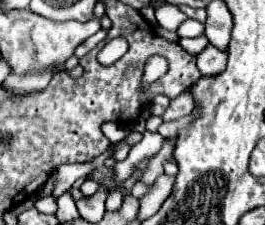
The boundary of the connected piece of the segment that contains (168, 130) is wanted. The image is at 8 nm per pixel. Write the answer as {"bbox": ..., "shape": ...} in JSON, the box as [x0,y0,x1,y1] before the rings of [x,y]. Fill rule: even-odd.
{"bbox":[159,106,199,138],"shape":[[[197,106],[191,114],[179,118],[179,120],[173,120],[173,122],[165,122],[165,124],[161,124],[161,126],[159,126],[159,134],[165,136],[165,138],[175,138],[175,136],[179,134],[179,130],[191,126],[191,122],[193,122],[197,116],[199,116],[199,106]]]}

